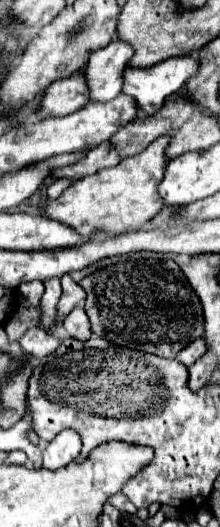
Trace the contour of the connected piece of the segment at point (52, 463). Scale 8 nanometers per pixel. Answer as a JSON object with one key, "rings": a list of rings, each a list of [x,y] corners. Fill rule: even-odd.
{"rings":[[[62,430],[46,448],[44,448],[44,468],[58,470],[70,464],[80,456],[82,442],[74,430]]]}

